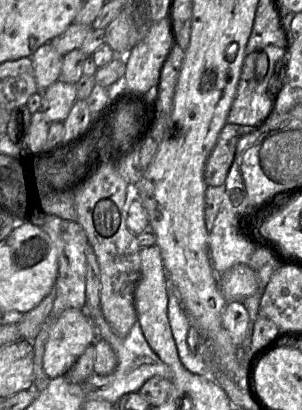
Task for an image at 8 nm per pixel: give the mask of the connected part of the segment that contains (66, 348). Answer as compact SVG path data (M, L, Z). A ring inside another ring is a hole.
M65 310L53 321L45 344L42 360L42 369L45 375L49 379L65 376L85 349L94 344L96 340L96 328L86 310Z

